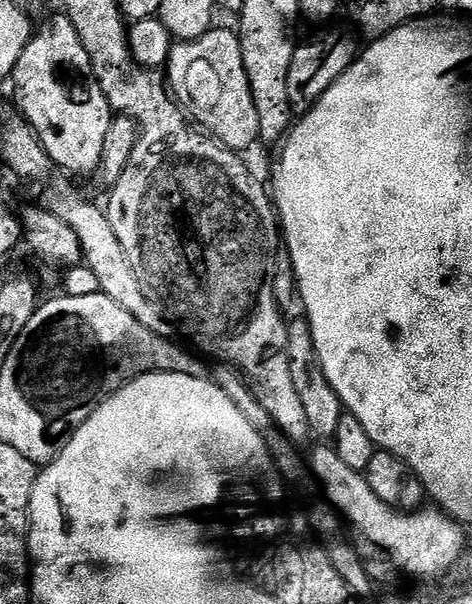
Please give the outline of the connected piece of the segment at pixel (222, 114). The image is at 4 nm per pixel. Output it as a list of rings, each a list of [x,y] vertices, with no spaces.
[[[210,28],[208,32],[200,35],[195,41],[178,41],[171,48],[169,58],[165,62],[164,77],[168,82],[168,89],[173,100],[178,102],[187,118],[199,130],[205,131],[225,149],[243,151],[242,149],[248,148],[253,141],[259,140],[256,107],[252,103],[248,71],[244,71],[244,55],[240,55],[240,43],[235,30]]]

